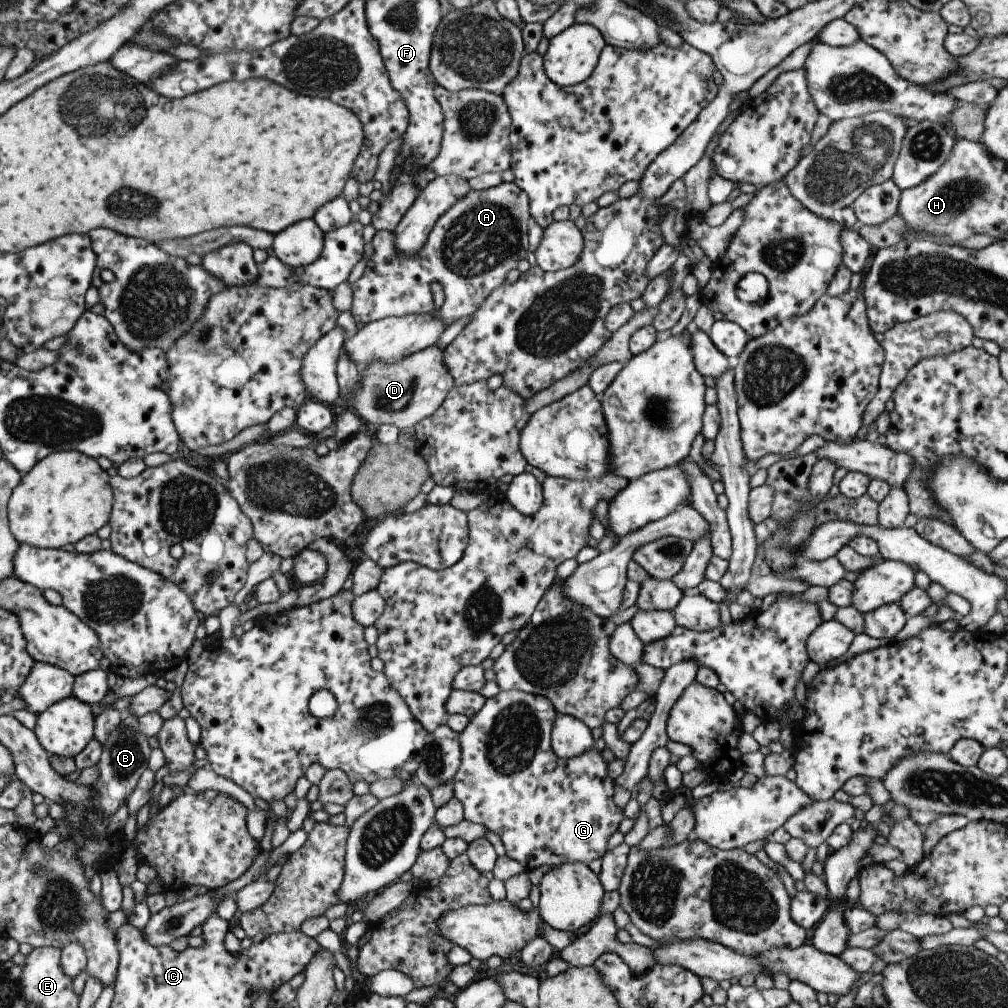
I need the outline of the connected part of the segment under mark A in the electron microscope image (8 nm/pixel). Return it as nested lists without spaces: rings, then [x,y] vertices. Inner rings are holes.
[[[513,181],[511,182],[501,182],[494,187],[489,187],[486,189],[473,191],[470,190],[464,197],[461,197],[453,206],[450,206],[439,218],[437,218],[436,223],[433,224],[429,234],[427,235],[426,241],[421,245],[419,251],[416,254],[412,254],[406,257],[401,257],[400,259],[396,255],[396,248],[394,247],[394,234],[387,231],[375,231],[372,238],[372,252],[366,262],[366,267],[364,268],[363,274],[355,282],[351,283],[352,288],[352,301],[349,305],[348,311],[353,317],[354,322],[361,322],[362,325],[365,323],[370,323],[371,321],[376,321],[377,319],[382,319],[385,317],[400,317],[403,315],[431,315],[437,316],[444,324],[445,328],[455,322],[457,318],[467,318],[471,316],[477,307],[487,298],[487,295],[494,289],[497,288],[503,280],[505,280],[505,274],[511,268],[516,268],[517,262],[523,259],[525,253],[527,252],[527,225],[526,220],[530,217],[528,211],[528,196],[523,192]],[[431,282],[438,282],[442,286],[444,292],[444,301],[442,306],[438,310],[433,309],[431,290]]]

